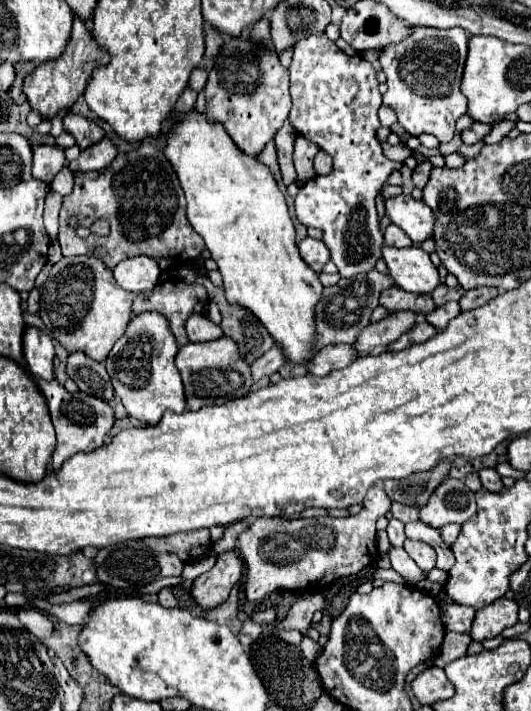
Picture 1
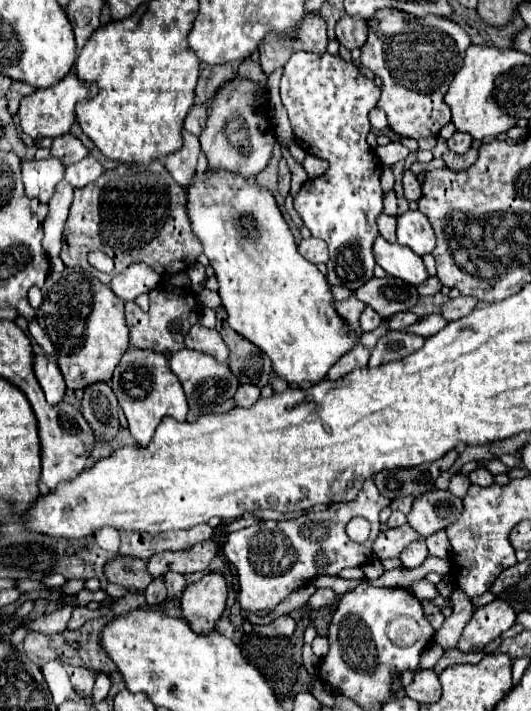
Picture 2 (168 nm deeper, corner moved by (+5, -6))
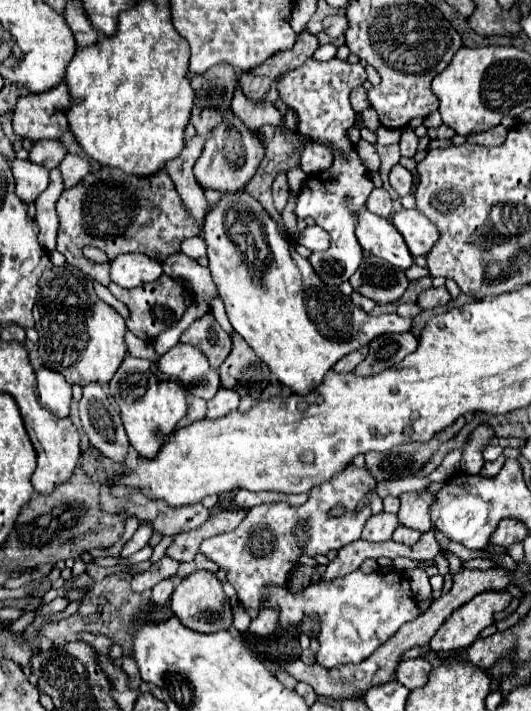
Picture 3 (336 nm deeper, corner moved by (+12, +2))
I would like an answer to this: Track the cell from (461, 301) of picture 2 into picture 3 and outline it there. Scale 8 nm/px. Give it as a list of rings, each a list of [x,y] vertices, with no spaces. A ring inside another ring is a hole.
[[[440,286],[440,288],[424,290],[424,292],[418,296],[418,306],[420,306],[420,308],[436,308],[436,306],[446,306],[450,300],[452,300],[452,296],[450,296],[450,292],[446,290],[446,286]]]

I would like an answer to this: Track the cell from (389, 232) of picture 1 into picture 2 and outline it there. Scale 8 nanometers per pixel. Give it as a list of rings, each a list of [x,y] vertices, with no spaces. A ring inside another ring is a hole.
[[[381,212],[379,218],[377,218],[377,224],[379,224],[379,234],[381,234],[385,240],[395,242],[395,224],[397,224],[397,218]]]

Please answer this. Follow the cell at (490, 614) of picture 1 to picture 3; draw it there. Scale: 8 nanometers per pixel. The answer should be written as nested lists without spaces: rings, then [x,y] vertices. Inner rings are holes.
[[[482,592],[460,606],[430,642],[432,650],[456,650],[470,646],[478,634],[494,624],[494,616],[512,602],[510,592]]]

